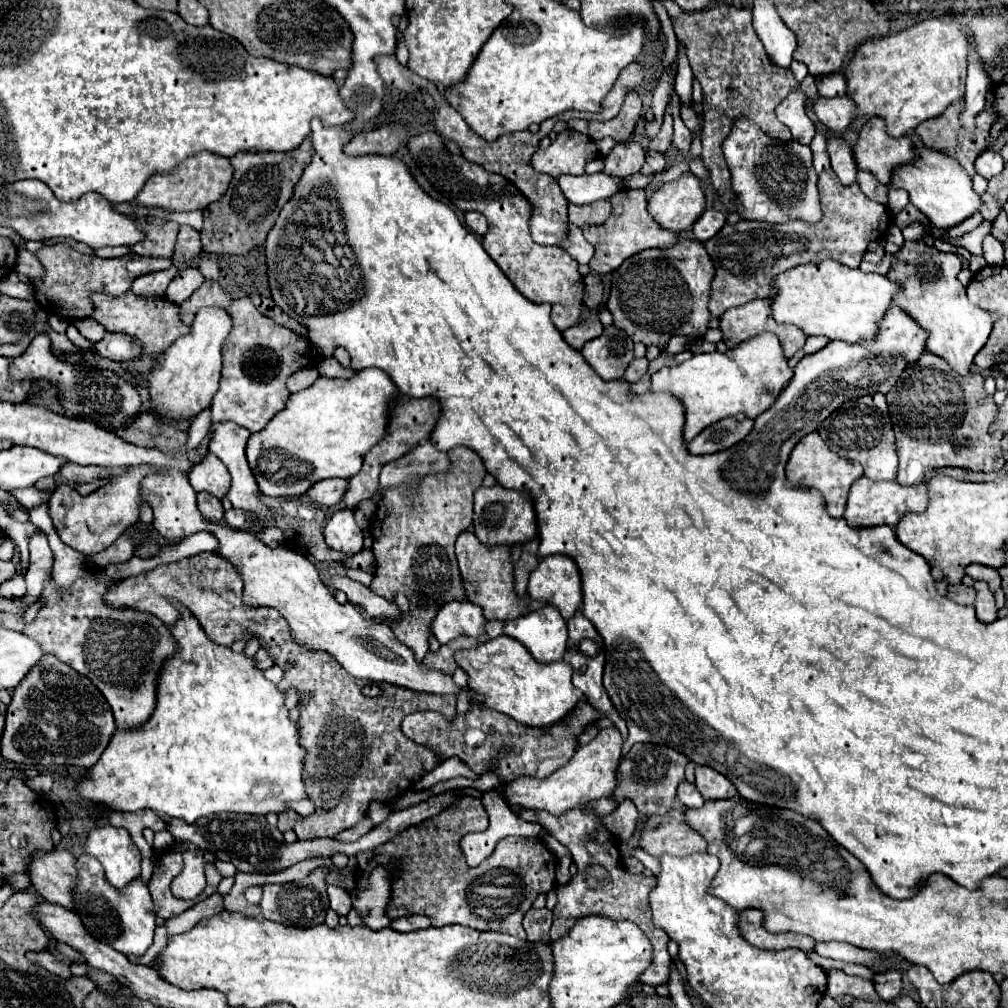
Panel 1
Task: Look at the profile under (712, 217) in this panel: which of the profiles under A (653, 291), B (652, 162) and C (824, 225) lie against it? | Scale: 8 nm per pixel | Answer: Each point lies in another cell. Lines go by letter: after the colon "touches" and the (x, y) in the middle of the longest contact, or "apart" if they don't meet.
A: touches (698, 239)
B: apart
C: touches (715, 234)

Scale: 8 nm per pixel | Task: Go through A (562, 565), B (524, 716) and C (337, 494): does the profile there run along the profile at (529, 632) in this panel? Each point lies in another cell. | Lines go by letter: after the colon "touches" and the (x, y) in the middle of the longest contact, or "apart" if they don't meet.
A: touches (558, 610)
B: touches (529, 651)
C: apart

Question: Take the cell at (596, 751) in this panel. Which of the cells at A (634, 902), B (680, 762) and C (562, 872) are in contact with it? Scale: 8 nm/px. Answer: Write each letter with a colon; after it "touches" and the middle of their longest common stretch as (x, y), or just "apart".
A: touches (562, 813)
B: touches (616, 775)
C: apart

